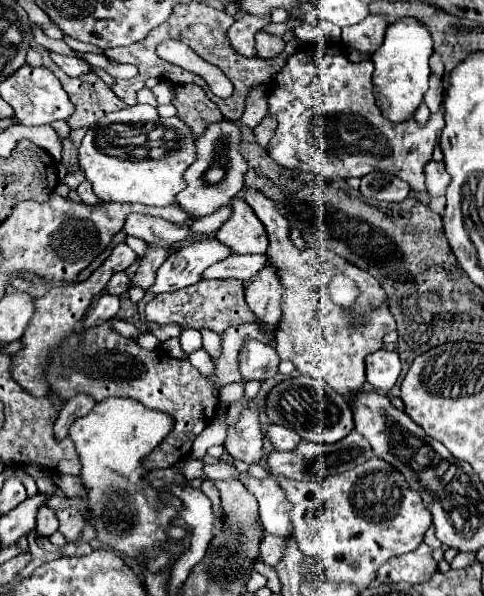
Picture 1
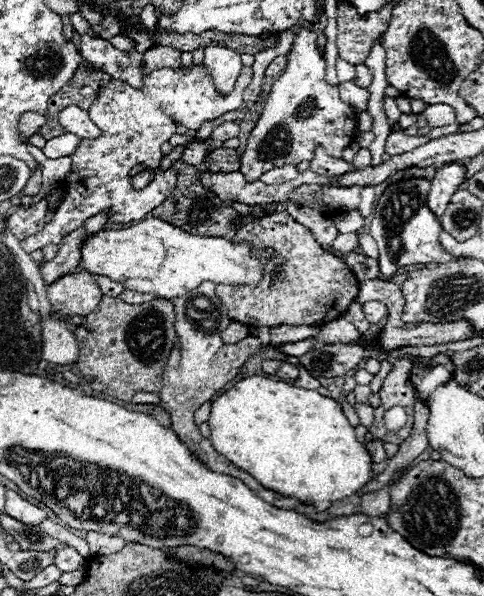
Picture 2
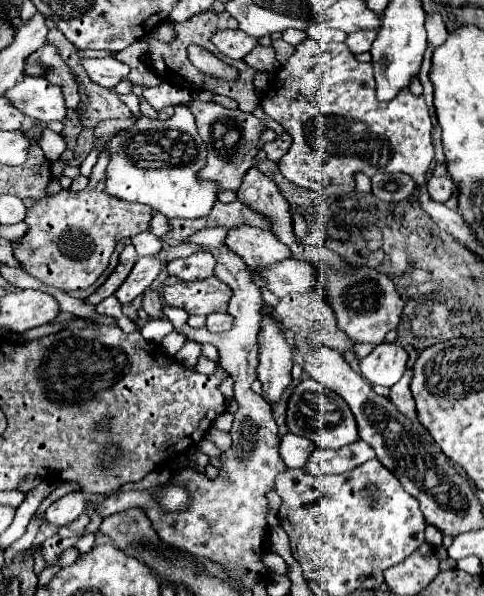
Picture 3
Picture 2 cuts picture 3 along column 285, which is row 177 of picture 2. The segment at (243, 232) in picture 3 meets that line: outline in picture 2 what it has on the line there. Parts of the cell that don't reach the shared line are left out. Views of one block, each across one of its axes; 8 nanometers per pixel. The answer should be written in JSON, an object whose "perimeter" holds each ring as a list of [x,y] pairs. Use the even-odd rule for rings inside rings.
{"perimeter":[[[304,28],[294,38],[288,66],[274,82],[260,118],[248,136],[246,150],[240,158],[240,172],[248,182],[258,180],[258,176],[272,168],[312,160],[316,146],[324,146],[330,156],[342,158],[342,152],[356,140],[356,124],[358,112],[340,100],[338,86],[324,80],[324,60],[316,50],[316,34]]]}

